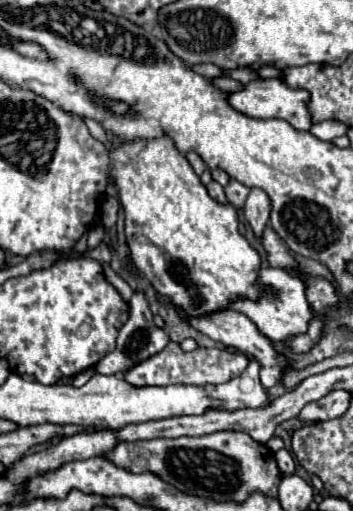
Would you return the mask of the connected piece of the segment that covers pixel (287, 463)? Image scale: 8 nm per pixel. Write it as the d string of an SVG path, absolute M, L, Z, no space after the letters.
M283 448L283 450L279 450L279 452L275 454L275 458L277 458L277 466L279 466L281 474L283 474L283 476L291 476L293 470L295 470L295 462L293 462L291 454Z

